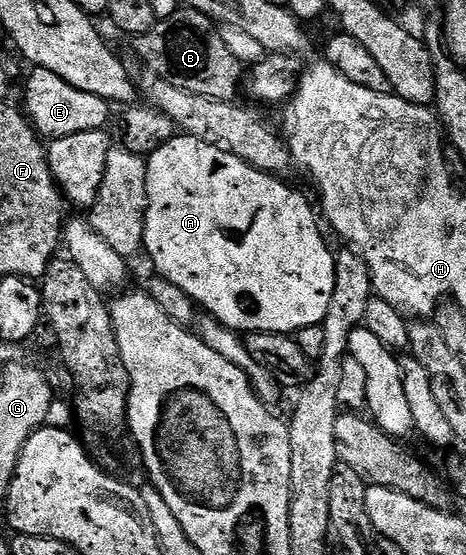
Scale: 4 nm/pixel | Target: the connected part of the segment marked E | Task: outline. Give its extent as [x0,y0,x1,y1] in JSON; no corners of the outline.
[23,68,112,139]

